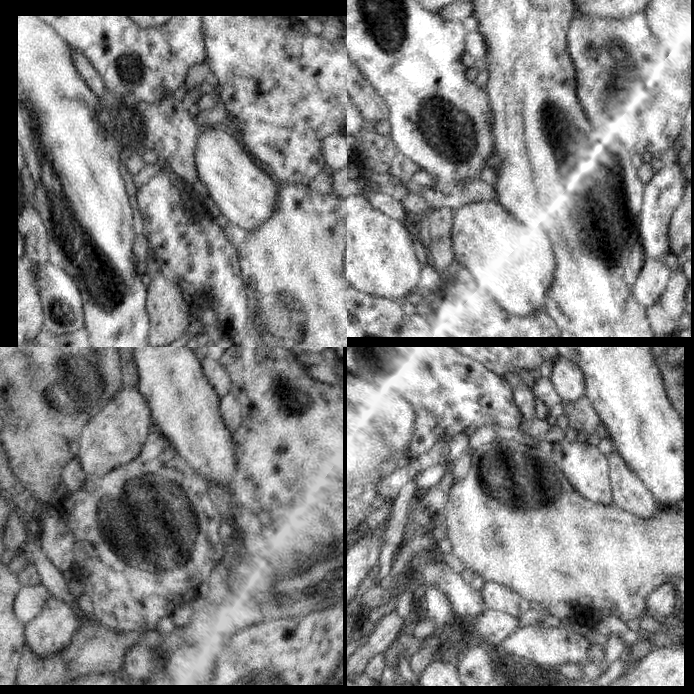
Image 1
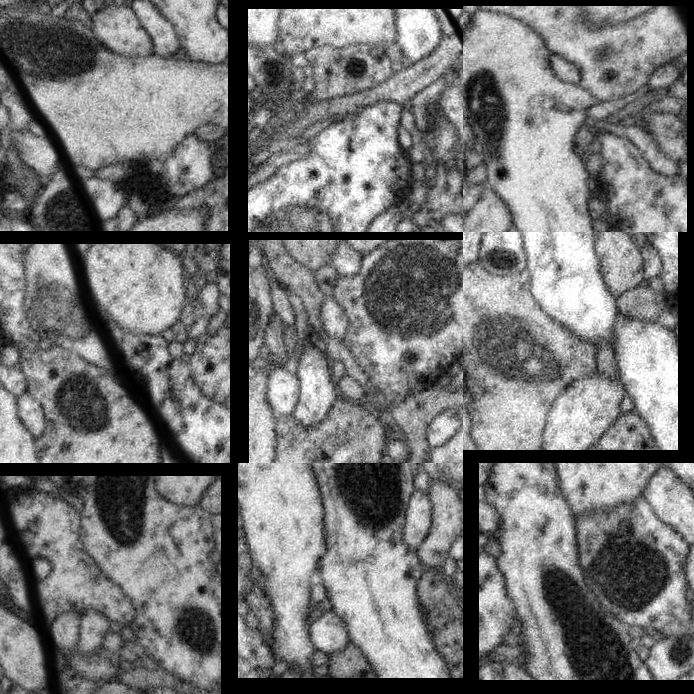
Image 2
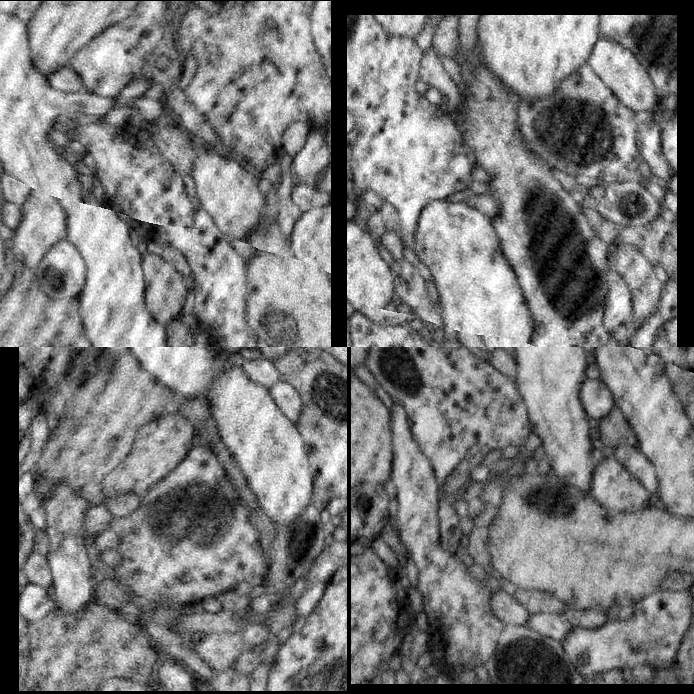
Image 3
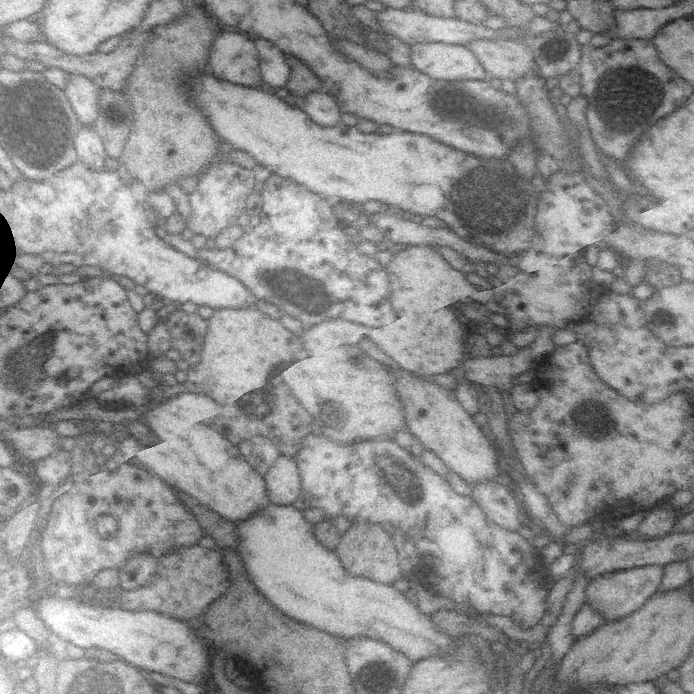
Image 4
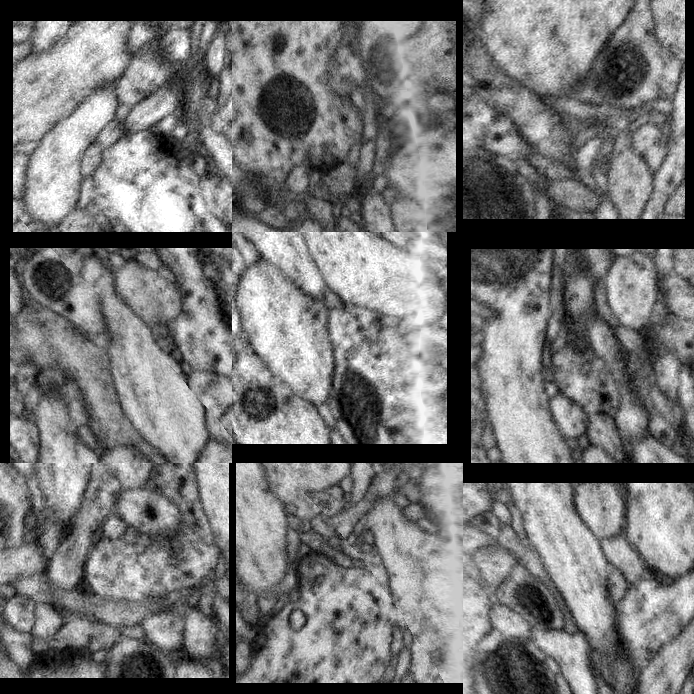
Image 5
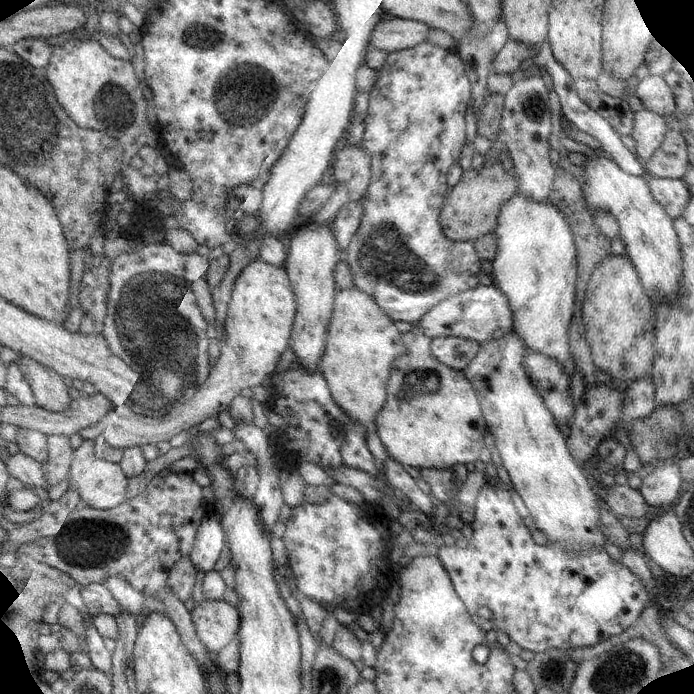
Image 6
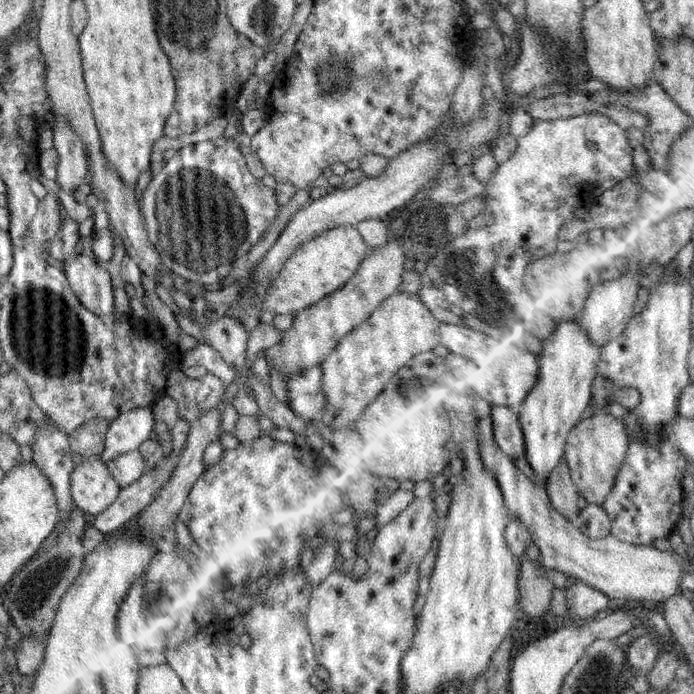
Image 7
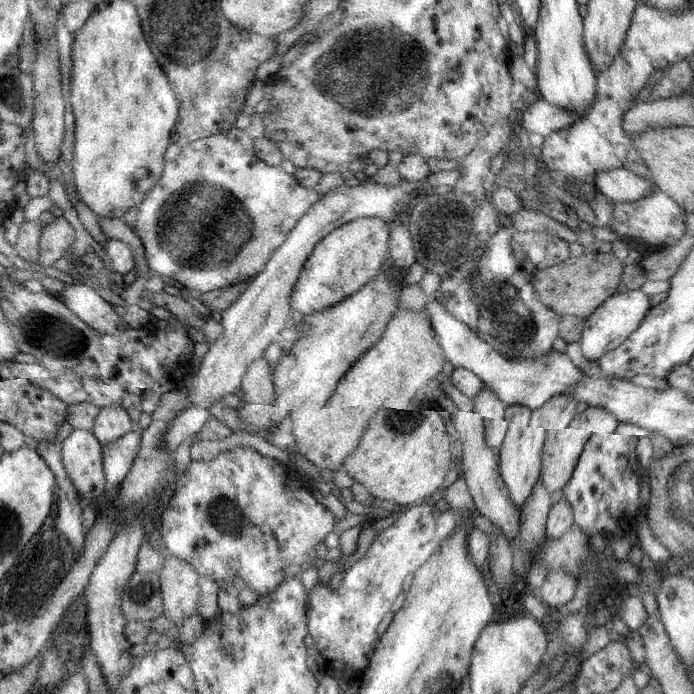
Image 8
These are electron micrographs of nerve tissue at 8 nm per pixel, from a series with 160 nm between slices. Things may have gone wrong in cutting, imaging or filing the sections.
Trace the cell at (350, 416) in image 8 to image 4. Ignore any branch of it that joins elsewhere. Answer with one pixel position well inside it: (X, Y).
(352, 396)

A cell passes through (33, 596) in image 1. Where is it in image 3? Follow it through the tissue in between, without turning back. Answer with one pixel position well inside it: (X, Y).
(36, 604)

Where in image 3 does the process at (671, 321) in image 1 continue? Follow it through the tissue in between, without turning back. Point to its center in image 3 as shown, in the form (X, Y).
(631, 265)

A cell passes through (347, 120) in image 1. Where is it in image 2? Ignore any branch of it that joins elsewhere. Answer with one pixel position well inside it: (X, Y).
(93, 625)

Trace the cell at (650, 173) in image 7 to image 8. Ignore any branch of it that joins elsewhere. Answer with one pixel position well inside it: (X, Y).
(623, 185)

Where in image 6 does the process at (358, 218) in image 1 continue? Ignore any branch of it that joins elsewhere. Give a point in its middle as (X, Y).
(258, 323)

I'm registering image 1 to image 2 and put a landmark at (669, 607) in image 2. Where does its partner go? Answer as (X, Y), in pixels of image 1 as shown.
(669, 124)

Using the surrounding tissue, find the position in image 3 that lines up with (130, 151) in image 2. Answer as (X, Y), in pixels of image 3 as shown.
(618, 603)

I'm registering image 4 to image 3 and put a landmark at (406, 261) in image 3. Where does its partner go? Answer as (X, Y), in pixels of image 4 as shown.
(455, 244)

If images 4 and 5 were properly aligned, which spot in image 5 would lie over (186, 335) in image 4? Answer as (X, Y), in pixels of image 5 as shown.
(329, 505)

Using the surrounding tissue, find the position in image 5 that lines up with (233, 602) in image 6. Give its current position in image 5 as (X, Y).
(567, 491)

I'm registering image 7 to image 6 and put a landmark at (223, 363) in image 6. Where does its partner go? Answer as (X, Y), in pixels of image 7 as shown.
(251, 279)

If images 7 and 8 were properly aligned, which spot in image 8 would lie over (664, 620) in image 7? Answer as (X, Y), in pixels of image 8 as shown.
(621, 623)

